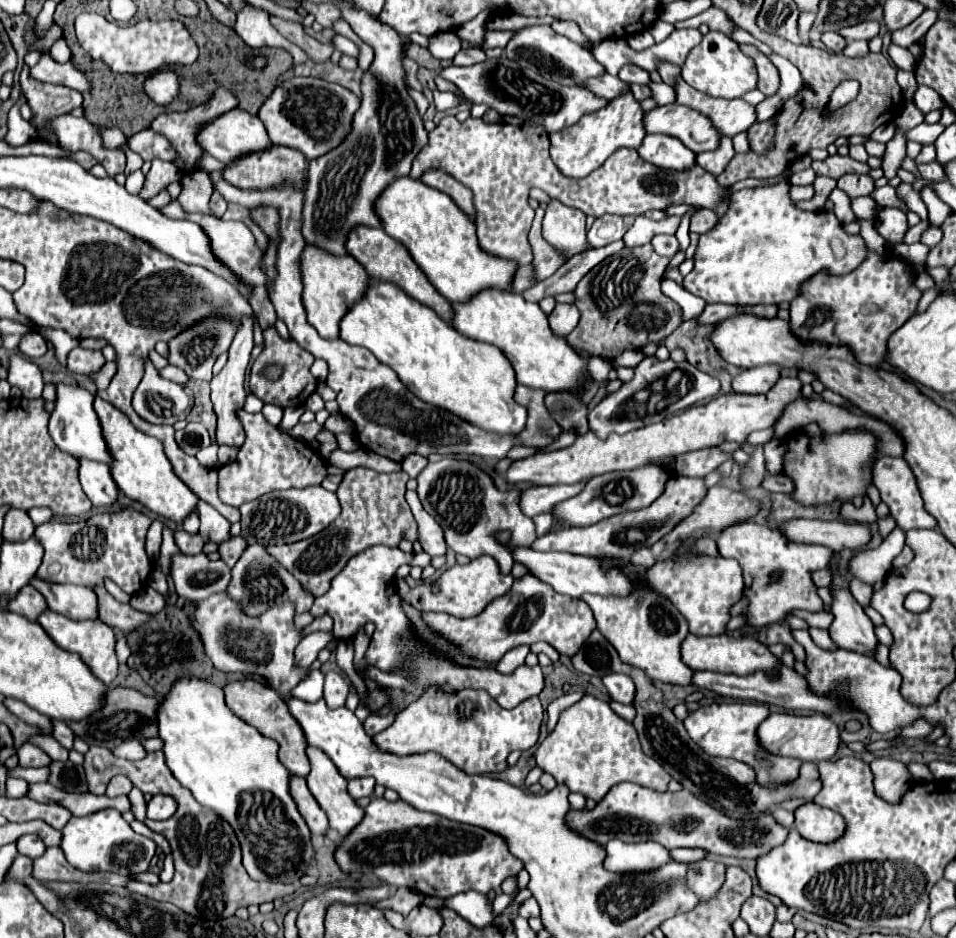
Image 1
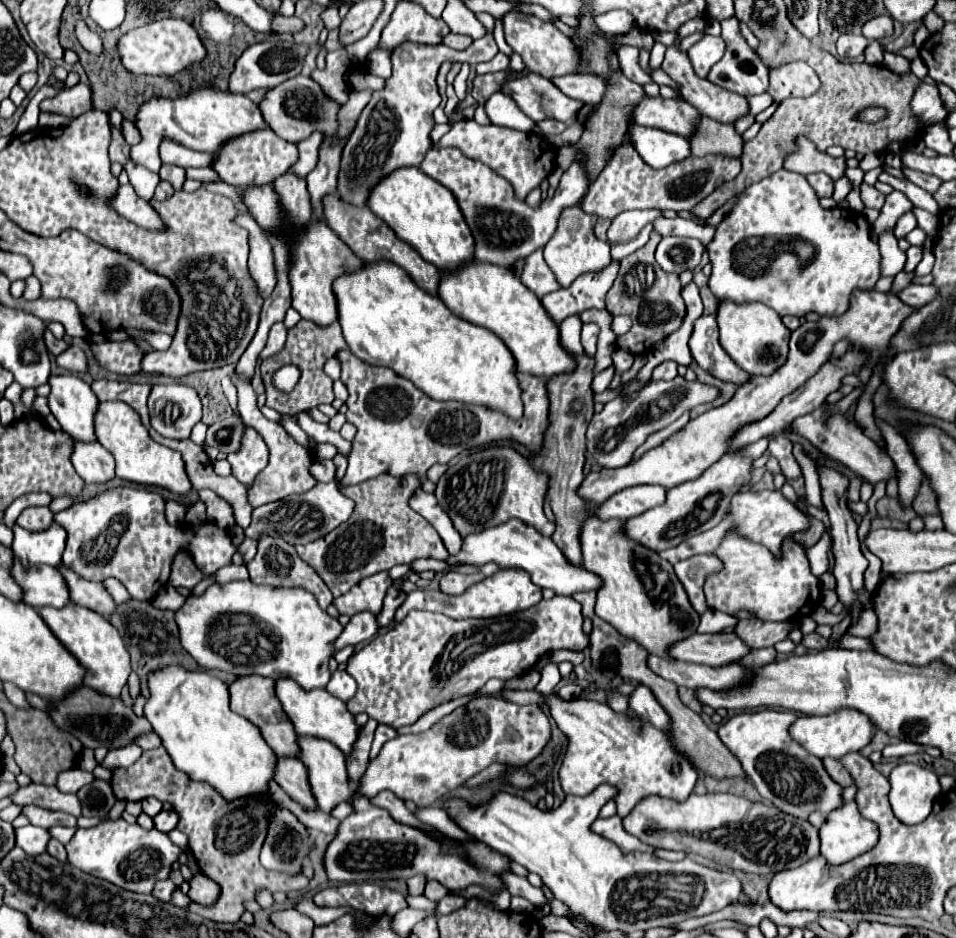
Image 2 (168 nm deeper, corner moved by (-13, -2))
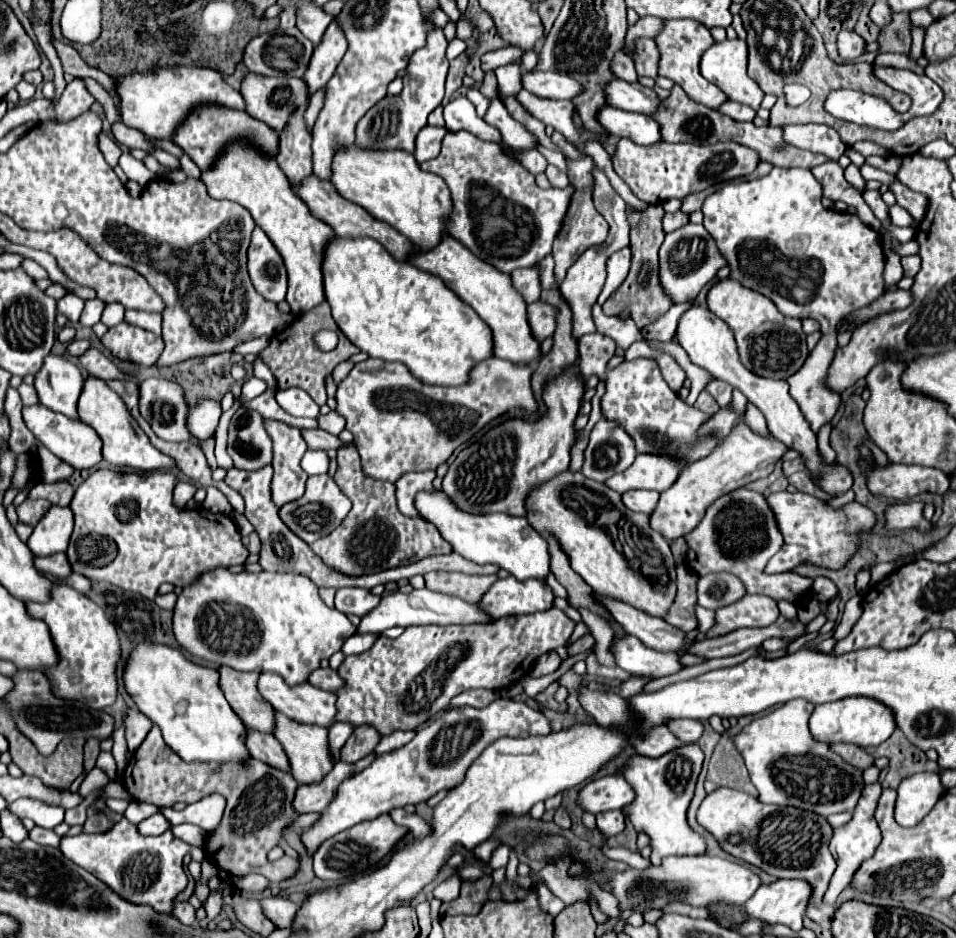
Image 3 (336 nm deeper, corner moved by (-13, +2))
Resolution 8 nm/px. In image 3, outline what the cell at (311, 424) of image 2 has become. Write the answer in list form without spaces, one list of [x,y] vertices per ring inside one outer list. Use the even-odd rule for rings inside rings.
[[[352,443],[338,451],[338,469],[334,473],[334,481],[352,501],[352,509],[336,531],[310,545],[312,551],[330,567],[346,575],[368,575],[384,571],[384,567],[390,569],[416,563],[418,559],[430,555],[452,553],[450,543],[442,539],[440,531],[432,523],[418,517],[406,517],[398,511],[392,483],[382,483],[362,475],[362,463]]]

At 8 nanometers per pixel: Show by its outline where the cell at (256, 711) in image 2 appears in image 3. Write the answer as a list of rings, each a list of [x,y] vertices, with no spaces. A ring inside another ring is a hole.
[[[220,667],[220,687],[232,711],[250,729],[264,733],[274,731],[274,707],[262,699],[256,689],[258,673],[242,673],[230,667]]]

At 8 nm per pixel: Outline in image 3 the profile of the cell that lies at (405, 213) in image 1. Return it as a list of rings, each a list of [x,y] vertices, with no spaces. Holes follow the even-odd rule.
[[[352,143],[334,153],[330,183],[344,199],[364,207],[372,217],[392,225],[424,251],[432,249],[446,233],[446,215],[452,211],[450,191],[438,175],[420,171],[412,153],[362,149]]]

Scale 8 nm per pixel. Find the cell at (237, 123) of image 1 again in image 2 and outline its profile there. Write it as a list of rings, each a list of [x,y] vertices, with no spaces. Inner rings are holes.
[[[212,87],[198,89],[176,101],[152,97],[148,103],[142,105],[142,111],[138,111],[136,127],[142,135],[142,141],[140,145],[134,145],[130,149],[130,159],[132,163],[142,165],[150,171],[158,171],[162,167],[158,155],[158,145],[162,137],[170,137],[188,149],[208,151],[216,155],[222,149],[222,145],[226,145],[230,139],[236,139],[238,135],[246,135],[250,131],[268,129],[266,121],[262,119],[260,107],[246,95],[234,95],[230,91],[218,91]]]

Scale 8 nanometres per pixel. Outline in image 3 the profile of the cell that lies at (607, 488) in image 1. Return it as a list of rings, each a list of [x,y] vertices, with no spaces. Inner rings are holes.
[[[640,489],[640,491],[628,491],[628,493],[624,493],[622,501],[624,501],[624,505],[628,509],[650,515],[654,511],[656,503],[658,503],[658,497],[660,497],[658,491],[644,491],[644,489]]]

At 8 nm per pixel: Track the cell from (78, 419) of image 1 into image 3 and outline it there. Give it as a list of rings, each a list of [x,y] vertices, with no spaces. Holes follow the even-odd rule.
[[[50,353],[44,359],[42,369],[34,377],[38,399],[44,407],[62,413],[70,419],[78,419],[78,397],[82,393],[84,377],[80,369],[64,355]]]

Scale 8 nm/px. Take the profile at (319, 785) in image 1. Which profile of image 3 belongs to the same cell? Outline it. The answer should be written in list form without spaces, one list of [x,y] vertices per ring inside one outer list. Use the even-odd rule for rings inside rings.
[[[276,713],[274,719],[274,737],[284,747],[288,761],[290,761],[290,773],[298,783],[318,783],[330,769],[332,769],[332,757],[328,749],[328,729],[326,727],[314,727],[304,725],[294,719],[286,719],[286,715]]]

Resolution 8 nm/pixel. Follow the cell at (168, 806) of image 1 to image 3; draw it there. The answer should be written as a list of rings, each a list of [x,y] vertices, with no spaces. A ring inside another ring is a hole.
[[[156,813],[156,815],[148,817],[146,821],[138,823],[138,833],[142,833],[142,835],[160,835],[160,833],[164,833],[166,829],[170,829],[170,823],[168,823],[166,817],[160,815],[160,813]]]

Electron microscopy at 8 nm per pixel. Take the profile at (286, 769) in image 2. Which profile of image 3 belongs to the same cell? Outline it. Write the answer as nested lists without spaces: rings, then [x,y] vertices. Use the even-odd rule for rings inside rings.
[[[248,731],[244,733],[244,743],[248,747],[248,755],[254,759],[260,759],[280,771],[290,771],[290,763],[288,757],[282,749],[282,745],[274,739],[274,735],[270,733],[262,733],[262,731]]]

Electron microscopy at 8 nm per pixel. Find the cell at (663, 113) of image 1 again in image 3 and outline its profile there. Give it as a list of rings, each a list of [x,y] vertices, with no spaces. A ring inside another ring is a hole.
[[[612,79],[610,83],[606,83],[604,91],[606,91],[606,103],[622,111],[652,115],[660,105],[658,95],[648,87],[642,87],[640,83],[626,83],[622,79]]]

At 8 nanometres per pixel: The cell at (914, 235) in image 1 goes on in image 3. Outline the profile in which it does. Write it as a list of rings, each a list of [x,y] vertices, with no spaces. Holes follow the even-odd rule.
[[[918,255],[902,257],[902,267],[904,267],[904,277],[914,277],[916,271],[920,269],[920,259],[918,259]]]

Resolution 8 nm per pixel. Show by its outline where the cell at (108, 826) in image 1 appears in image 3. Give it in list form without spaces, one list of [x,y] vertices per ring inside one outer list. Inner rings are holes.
[[[126,819],[116,823],[108,833],[80,833],[74,837],[62,837],[60,851],[78,867],[90,871],[96,879],[106,883],[116,895],[122,895],[122,899],[134,905],[150,905],[162,915],[172,915],[174,899],[188,885],[188,877],[182,869],[184,855],[190,854],[193,860],[199,862],[204,860],[202,848],[186,845],[174,837],[170,829],[158,837],[144,837],[138,833],[136,825]]]

